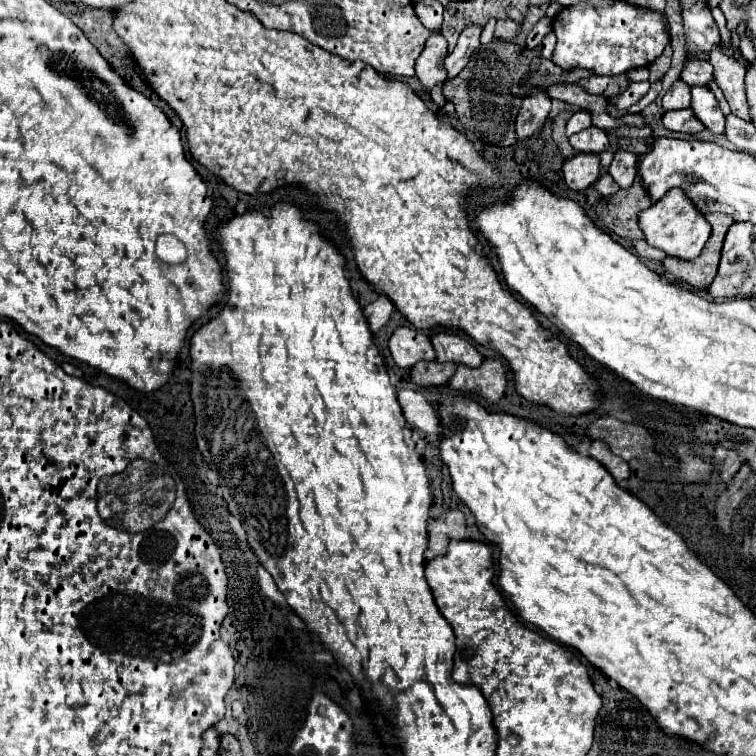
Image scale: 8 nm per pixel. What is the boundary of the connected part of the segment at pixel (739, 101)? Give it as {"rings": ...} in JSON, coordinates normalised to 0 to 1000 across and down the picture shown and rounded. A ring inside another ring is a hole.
{"rings":[[[947,60],[939,67],[939,83],[944,89],[944,104],[950,115],[958,120],[958,128],[968,149],[979,157],[995,160],[989,152],[989,136],[987,136],[987,120],[984,120],[987,91],[971,75],[960,73],[955,60]]]}

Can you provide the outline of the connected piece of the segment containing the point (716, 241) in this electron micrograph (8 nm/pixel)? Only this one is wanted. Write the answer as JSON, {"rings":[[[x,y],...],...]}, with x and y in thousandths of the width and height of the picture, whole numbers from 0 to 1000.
{"rings":[[[952,282],[937,284],[934,292],[942,298],[942,311],[939,311],[939,316],[923,343],[918,343],[918,345],[902,345],[894,340],[878,343],[881,358],[886,364],[892,364],[897,372],[915,377],[918,382],[937,382],[939,374],[944,372],[944,366],[950,361],[958,311],[960,311],[963,300],[971,295],[968,287],[952,284]]]}

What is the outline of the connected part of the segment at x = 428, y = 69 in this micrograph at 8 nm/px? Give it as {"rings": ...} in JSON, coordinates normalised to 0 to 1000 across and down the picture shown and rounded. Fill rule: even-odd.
{"rings":[[[571,44],[563,54],[558,73],[550,78],[550,102],[556,104],[561,118],[574,118],[587,112],[593,104],[593,94],[587,89],[587,78],[593,73],[593,57],[582,44]]]}

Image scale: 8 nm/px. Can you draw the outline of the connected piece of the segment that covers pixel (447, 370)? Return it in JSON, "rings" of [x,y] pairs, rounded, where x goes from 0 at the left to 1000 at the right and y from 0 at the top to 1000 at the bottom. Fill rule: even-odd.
{"rings":[[[561,478],[545,485],[545,504],[550,509],[585,509],[593,507],[603,491],[603,480],[582,480],[582,478]]]}

